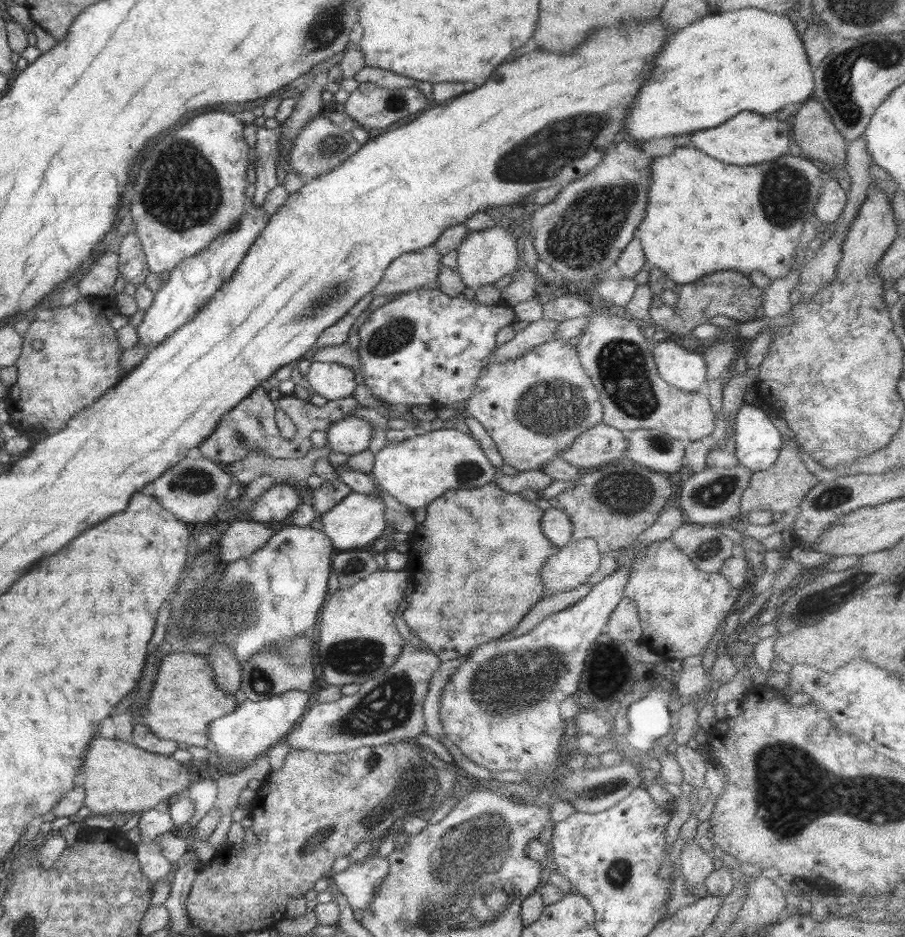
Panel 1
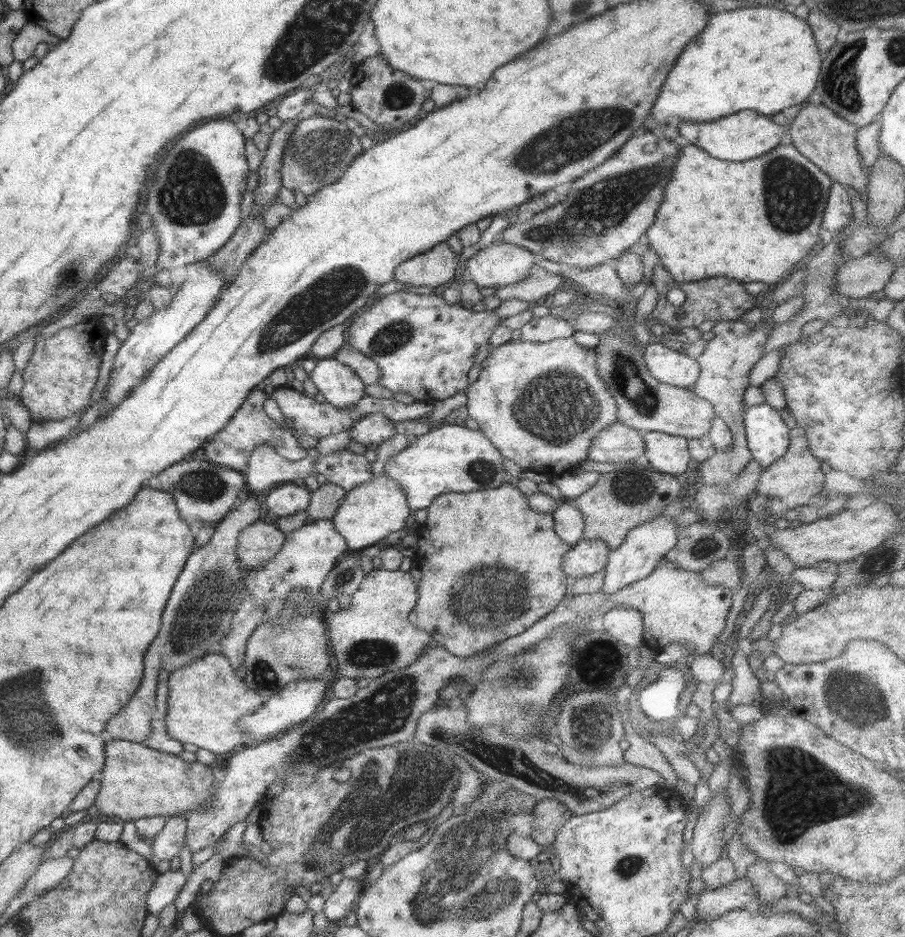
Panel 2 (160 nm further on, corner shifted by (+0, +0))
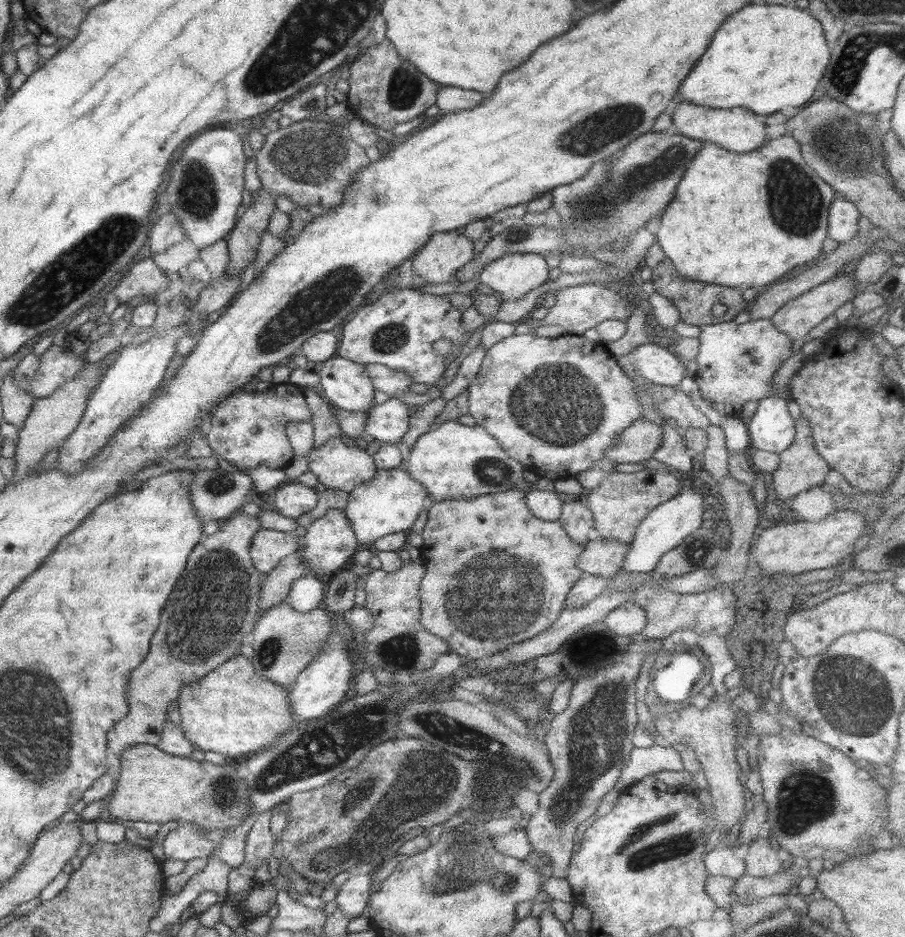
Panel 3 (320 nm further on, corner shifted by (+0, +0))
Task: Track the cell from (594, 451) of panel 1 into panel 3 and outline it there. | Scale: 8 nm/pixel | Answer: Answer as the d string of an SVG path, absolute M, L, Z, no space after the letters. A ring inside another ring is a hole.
M648 419L636 420L612 443L605 457L617 464L647 461L662 445L660 428L660 425Z

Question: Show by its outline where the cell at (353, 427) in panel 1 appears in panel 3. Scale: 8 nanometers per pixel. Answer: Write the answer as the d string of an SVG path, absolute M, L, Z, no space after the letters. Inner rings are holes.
M391 398L384 404L376 404L369 410L364 431L382 443L400 443L408 433L408 408L398 398Z

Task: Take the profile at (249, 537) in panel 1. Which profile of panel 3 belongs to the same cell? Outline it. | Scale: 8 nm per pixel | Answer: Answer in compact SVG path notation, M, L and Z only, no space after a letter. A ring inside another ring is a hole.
M260 528L251 542L251 559L258 572L270 572L281 559L299 550L300 541L293 533Z

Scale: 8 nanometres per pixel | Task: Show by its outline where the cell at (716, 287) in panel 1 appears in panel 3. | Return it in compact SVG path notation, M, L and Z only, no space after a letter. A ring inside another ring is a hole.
M668 258L656 265L652 271L651 281L652 284L654 284L653 288L656 290L656 293L671 300L672 304L677 308L681 320L688 324L700 326L732 321L746 308L747 301L743 299L743 294L741 293L742 288L730 288L728 286L685 279L680 276L680 273L675 269L672 261ZM714 304L724 304L728 309L723 315L715 317L712 313L712 306L714 306Z

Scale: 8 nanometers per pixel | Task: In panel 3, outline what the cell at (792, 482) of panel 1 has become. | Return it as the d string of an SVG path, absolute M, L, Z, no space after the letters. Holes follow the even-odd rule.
M801 416L795 420L794 443L787 450L779 454L780 462L778 468L769 475L769 479L774 481L774 490L777 494L777 504L779 507L790 496L795 497L798 493L812 487L825 485L824 479L826 478L826 474L831 470L828 463L818 454L816 448L814 448L810 427L807 418Z

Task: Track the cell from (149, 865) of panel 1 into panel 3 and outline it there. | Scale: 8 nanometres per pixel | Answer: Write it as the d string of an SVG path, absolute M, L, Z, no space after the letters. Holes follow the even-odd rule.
M179 823L174 830L168 832L162 846L168 860L187 863L196 858L208 858L217 845L190 824Z

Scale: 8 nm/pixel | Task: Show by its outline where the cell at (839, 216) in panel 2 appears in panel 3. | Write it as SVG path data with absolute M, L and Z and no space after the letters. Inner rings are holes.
M836 195L829 208L827 236L838 243L850 242L858 234L860 217L853 202Z

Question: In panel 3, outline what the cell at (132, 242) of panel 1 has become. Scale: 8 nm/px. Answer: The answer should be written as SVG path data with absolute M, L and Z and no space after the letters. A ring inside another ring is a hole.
M163 214L158 222L152 222L149 230L148 244L150 251L155 255L168 250L170 246L187 239L185 230L181 227L175 214Z

